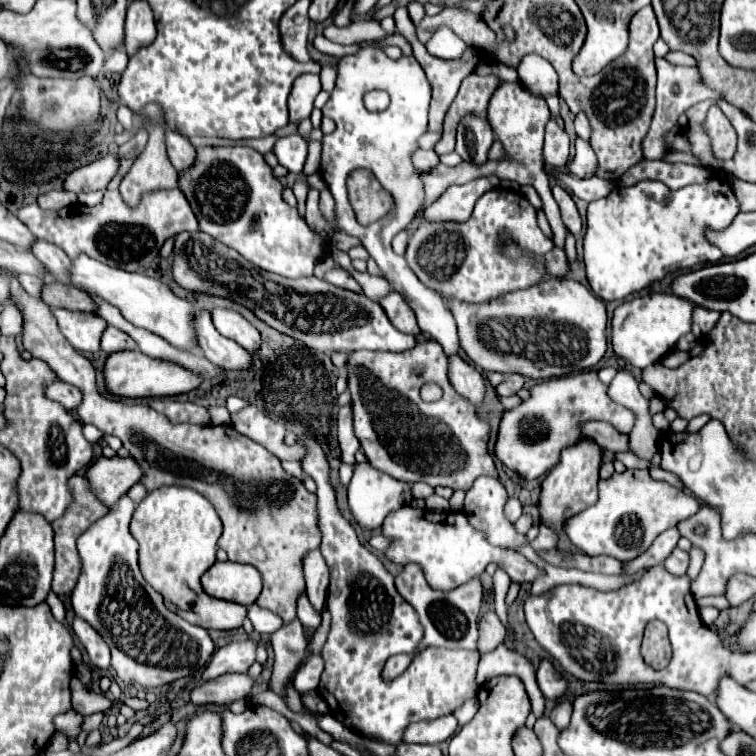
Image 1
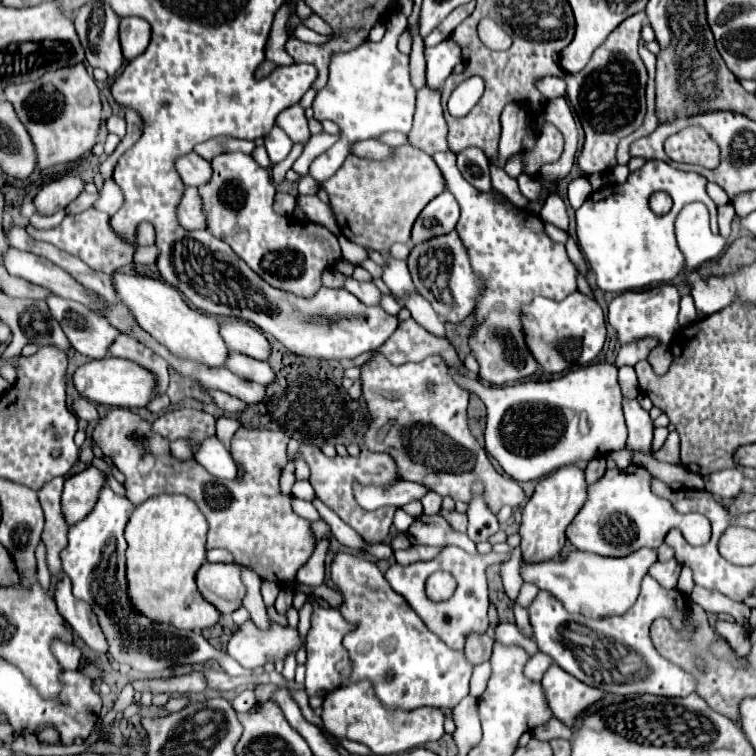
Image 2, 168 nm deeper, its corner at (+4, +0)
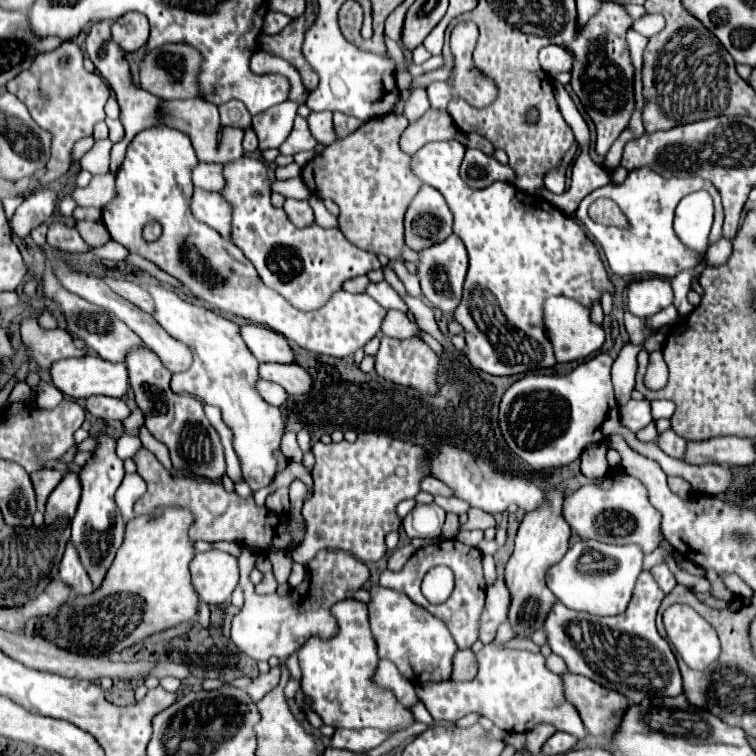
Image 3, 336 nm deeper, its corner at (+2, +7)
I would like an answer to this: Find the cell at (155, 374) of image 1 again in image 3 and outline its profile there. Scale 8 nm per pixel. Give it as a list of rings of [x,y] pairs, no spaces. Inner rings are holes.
[[[86,355],[80,359],[60,359],[50,367],[52,383],[70,399],[88,399],[90,395],[108,395],[122,397],[128,387],[126,365],[124,363],[108,363],[102,357]]]

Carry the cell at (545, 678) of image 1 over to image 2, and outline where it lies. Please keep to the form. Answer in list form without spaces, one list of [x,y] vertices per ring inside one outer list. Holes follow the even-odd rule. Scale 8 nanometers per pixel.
[[[555,663],[546,670],[541,684],[550,710],[558,720],[568,726],[574,724],[574,718],[582,710],[586,710],[590,704],[598,702],[604,696],[602,692],[598,692],[598,688],[582,684]]]

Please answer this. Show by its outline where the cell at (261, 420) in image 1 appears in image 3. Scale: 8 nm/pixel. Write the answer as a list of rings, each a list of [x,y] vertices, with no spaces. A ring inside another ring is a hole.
[[[360,433],[354,443],[314,443],[316,465],[312,469],[314,493],[304,503],[302,517],[306,521],[306,539],[294,551],[294,559],[302,565],[320,549],[342,549],[364,563],[374,563],[386,555],[384,537],[400,527],[396,505],[420,493],[420,481],[430,471],[428,451],[400,439],[378,433]]]

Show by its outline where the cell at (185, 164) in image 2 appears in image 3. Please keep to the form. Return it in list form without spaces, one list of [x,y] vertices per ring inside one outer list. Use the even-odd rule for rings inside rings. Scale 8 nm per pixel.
[[[198,163],[196,169],[192,171],[192,179],[194,185],[204,189],[204,191],[222,191],[226,185],[224,173],[222,173],[222,165],[208,165],[208,163]]]

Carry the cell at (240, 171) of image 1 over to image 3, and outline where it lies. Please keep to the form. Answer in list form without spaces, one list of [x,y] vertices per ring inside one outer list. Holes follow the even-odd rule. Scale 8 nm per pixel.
[[[240,157],[228,163],[224,165],[224,177],[226,187],[222,195],[234,207],[232,241],[252,261],[260,279],[296,309],[316,311],[324,307],[336,291],[342,289],[344,281],[382,267],[374,253],[352,245],[340,229],[324,229],[316,223],[304,229],[294,227],[284,209],[272,207],[270,181],[260,159]]]

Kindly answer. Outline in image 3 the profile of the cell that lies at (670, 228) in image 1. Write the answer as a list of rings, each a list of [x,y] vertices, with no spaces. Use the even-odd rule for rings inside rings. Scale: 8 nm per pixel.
[[[636,169],[632,171],[626,181],[622,185],[604,185],[596,191],[592,191],[578,207],[576,217],[580,219],[580,223],[590,231],[590,235],[598,241],[599,246],[606,259],[608,265],[612,269],[612,273],[622,275],[622,277],[630,277],[630,275],[658,275],[658,277],[666,277],[672,279],[676,277],[680,271],[692,269],[698,265],[700,255],[691,251],[678,239],[678,235],[674,233],[672,227],[672,219],[674,219],[674,209],[680,203],[682,197],[686,197],[688,193],[694,193],[698,189],[704,189],[712,195],[714,204],[714,221],[712,224],[709,244],[713,244],[722,237],[722,226],[724,221],[724,212],[722,203],[720,203],[720,195],[714,189],[714,185],[710,181],[698,179],[698,177],[684,177],[684,179],[664,179],[658,173],[652,173],[650,169]],[[598,197],[608,197],[612,199],[627,217],[628,229],[616,229],[616,227],[604,227],[594,223],[588,217],[588,207],[592,201],[596,201]]]

